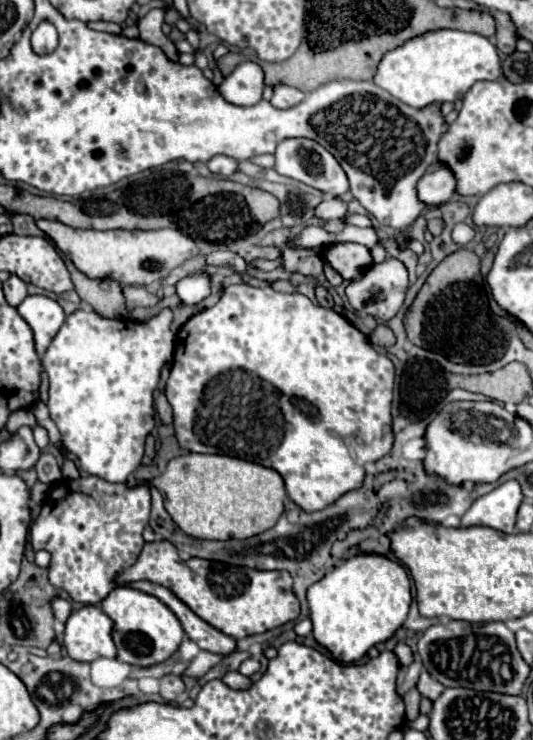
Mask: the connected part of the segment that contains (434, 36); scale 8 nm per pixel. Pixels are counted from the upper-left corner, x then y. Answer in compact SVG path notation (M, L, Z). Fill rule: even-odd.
M440 29L406 41L402 47L388 51L378 65L374 83L410 107L424 109L430 103L458 101L480 79L496 81L502 77L498 49L478 33Z

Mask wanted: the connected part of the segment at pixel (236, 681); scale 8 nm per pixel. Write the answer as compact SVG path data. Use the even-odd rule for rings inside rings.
M228 671L228 673L222 677L222 681L224 681L230 689L248 689L248 687L250 687L250 679L244 677L244 675L238 673L238 671Z

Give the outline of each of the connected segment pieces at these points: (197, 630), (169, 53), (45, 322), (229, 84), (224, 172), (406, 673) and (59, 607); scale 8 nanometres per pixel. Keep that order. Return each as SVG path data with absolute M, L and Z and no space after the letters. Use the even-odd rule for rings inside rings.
M132 581L126 587L140 589L140 591L148 593L148 595L158 597L162 603L166 603L174 611L174 615L180 619L188 639L192 639L200 649L212 651L212 653L220 653L220 655L230 655L232 651L236 651L236 641L232 637L224 635L222 631L218 631L212 625L208 625L206 621L202 621L170 589L166 589L162 585L156 585L156 583L150 583L150 581Z
M152 9L146 17L140 19L138 29L140 29L140 39L160 47L170 61L178 61L178 51L174 43L162 33L162 23L164 23L164 11L162 9Z
M28 295L20 303L18 313L30 325L30 329L34 333L36 353L42 357L46 353L50 341L62 327L66 313L54 299L44 297L44 295Z
M244 61L234 67L234 71L222 79L218 91L228 103L234 105L254 105L262 99L264 91L264 71L254 61Z
M216 155L214 159L208 161L208 169L212 173L220 173L222 177L230 177L238 169L238 161L226 155Z
M418 657L412 665L400 667L400 671L398 671L398 693L400 695L404 695L406 691L410 691L416 685L416 681L420 677L420 671L422 671L422 663L420 663Z
M54 599L54 603L52 603L52 609L54 609L54 615L56 615L56 619L60 621L60 623L66 623L66 619L70 617L70 613L72 613L72 605L66 601L66 599Z

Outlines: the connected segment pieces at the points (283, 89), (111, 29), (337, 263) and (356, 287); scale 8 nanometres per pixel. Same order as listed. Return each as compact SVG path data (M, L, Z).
M276 85L274 87L274 97L272 97L272 105L278 109L290 109L294 105L298 105L304 99L304 93L296 87L290 85Z
M89 22L88 25L90 25L92 29L96 29L96 31L106 31L106 33L115 35L120 35L122 33L122 27L114 22Z
M356 243L330 245L324 249L324 255L344 279L356 279L372 265L370 249Z
M388 259L380 265L372 265L362 279L356 279L346 289L346 297L356 311L388 321L402 307L406 289L406 267L398 259Z

